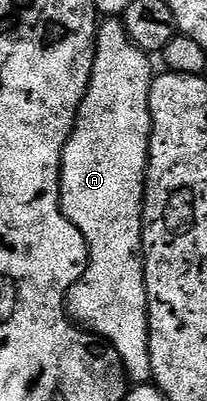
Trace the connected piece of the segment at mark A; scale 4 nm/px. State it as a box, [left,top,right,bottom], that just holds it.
[59,16,153,384]

